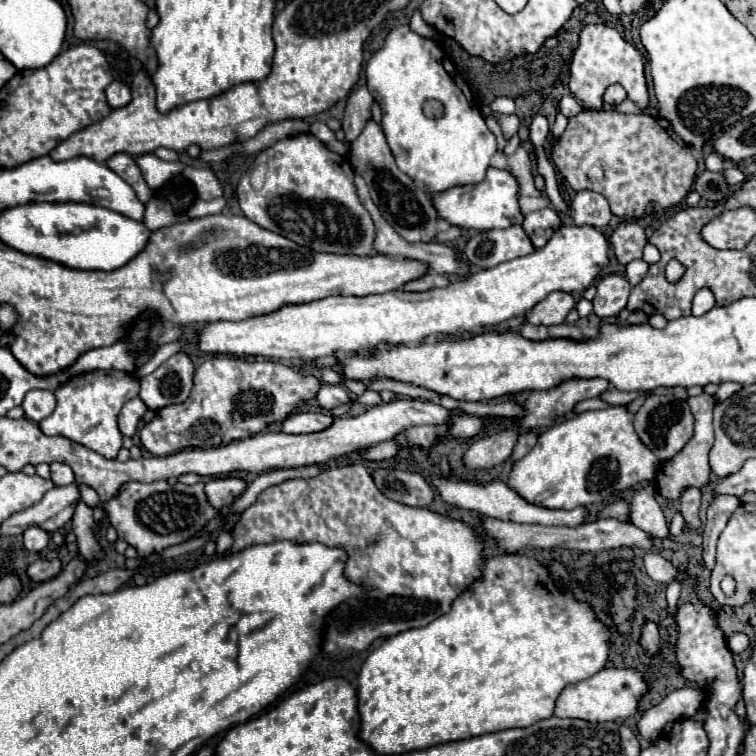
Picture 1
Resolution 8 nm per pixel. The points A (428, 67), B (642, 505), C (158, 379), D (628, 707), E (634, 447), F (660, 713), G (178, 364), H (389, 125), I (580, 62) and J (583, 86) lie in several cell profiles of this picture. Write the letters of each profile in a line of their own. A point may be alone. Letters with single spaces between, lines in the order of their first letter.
A H
B
C G
D
E
F
I J

